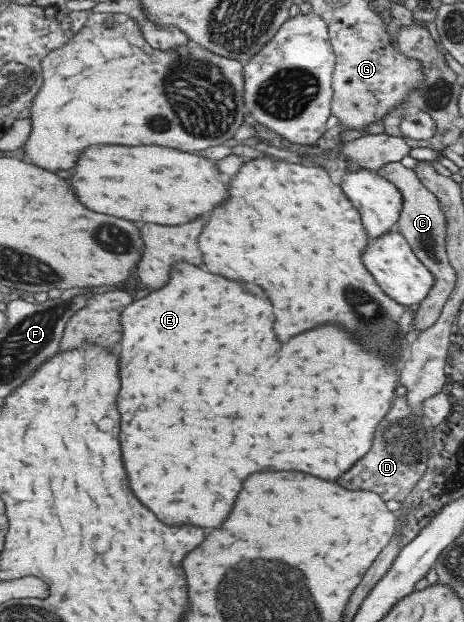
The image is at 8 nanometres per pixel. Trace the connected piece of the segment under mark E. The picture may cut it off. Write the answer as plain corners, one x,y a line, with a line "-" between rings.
184,262
174,266
170,284
166,288
156,290
144,300
134,302
122,314
122,328
126,328
122,338
122,352
120,352
122,396
118,400
118,408
122,408
122,452
126,460
126,470
130,472
130,486
134,488
134,494
156,516
162,516
166,524
170,526
194,524
200,528
220,528
228,520
230,512
234,510
234,504
240,492
244,490
244,482
250,474
268,472
268,470
300,470
320,476
324,480
336,480
372,450
376,426
389,414
396,399
394,390
401,378
400,362
394,364
390,358
382,354
368,352
364,346
352,340
352,336
346,330
338,326
322,326
282,344
274,338
272,332
274,322
276,316
272,314
272,302
268,300
264,290
256,288
254,284
242,284
242,282
228,280
224,276
204,272
202,268

